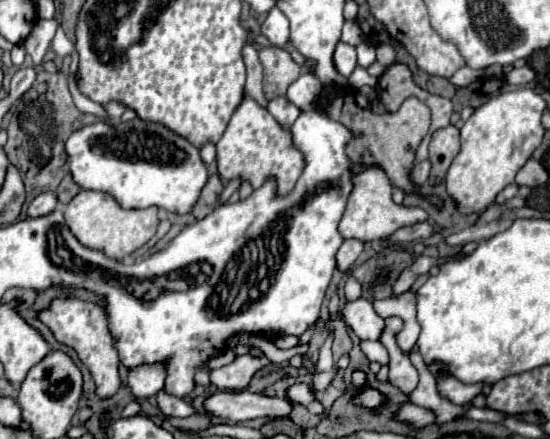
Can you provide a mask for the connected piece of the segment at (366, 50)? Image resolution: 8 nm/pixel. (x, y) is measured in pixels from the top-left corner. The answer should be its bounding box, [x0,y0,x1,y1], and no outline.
[357,43,375,69]

